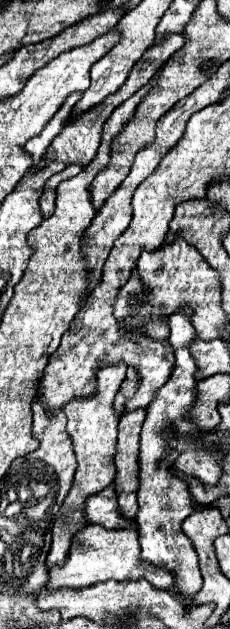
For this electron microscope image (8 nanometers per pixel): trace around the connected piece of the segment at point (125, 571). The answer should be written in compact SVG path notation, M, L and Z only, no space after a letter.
M92 524L76 534L76 542L72 544L70 556L62 566L50 568L48 588L86 588L106 580L148 580L160 590L170 590L174 584L174 572L164 566L154 566L150 562L142 562L140 558L140 542L136 530L108 530L100 524Z

